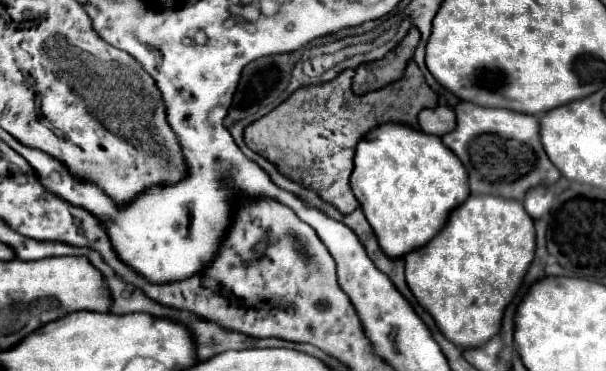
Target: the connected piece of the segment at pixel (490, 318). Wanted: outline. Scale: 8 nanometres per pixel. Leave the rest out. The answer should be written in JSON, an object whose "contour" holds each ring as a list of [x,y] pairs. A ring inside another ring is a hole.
{"contour":[[[470,196],[466,204],[462,204],[450,214],[446,226],[426,246],[404,256],[406,282],[418,304],[432,314],[446,340],[464,350],[482,348],[500,332],[504,310],[522,286],[524,276],[534,260],[534,250],[534,222],[526,214],[522,202],[502,200],[494,196]]]}

